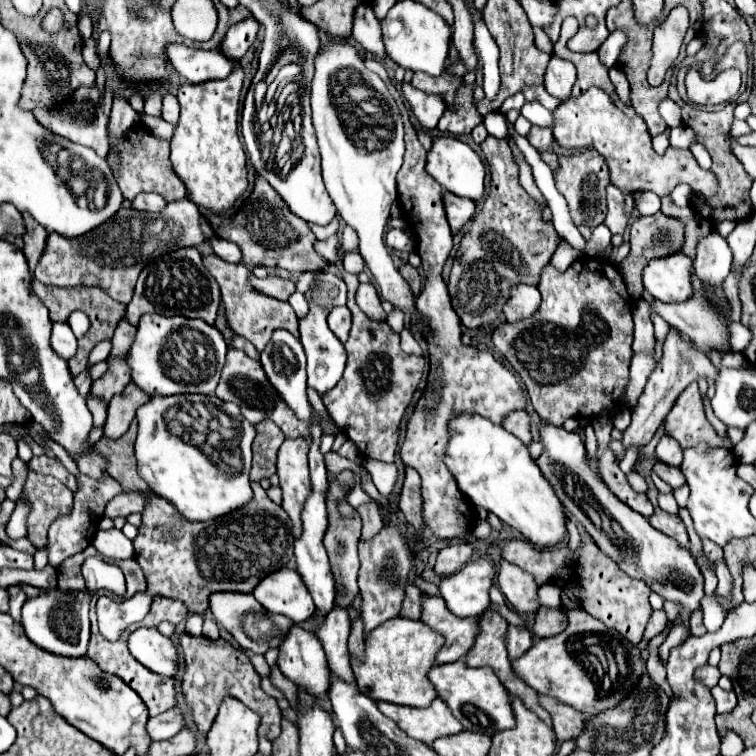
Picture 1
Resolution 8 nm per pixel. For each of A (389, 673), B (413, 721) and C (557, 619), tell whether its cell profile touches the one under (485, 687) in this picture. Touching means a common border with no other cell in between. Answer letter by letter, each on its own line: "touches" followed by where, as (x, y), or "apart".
A: touches (431, 681)
B: touches (451, 712)
C: apart

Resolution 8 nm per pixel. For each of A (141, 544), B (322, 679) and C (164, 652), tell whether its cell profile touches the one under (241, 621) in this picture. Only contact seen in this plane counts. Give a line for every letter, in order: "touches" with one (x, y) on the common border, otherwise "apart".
A: touches (225, 591)
B: touches (285, 634)
C: apart

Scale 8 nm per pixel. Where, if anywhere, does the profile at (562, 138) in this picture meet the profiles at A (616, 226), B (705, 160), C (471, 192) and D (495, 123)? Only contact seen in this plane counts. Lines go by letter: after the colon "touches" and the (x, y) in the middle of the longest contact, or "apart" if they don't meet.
A: touches (618, 188)
B: touches (697, 162)
C: apart
D: apart

